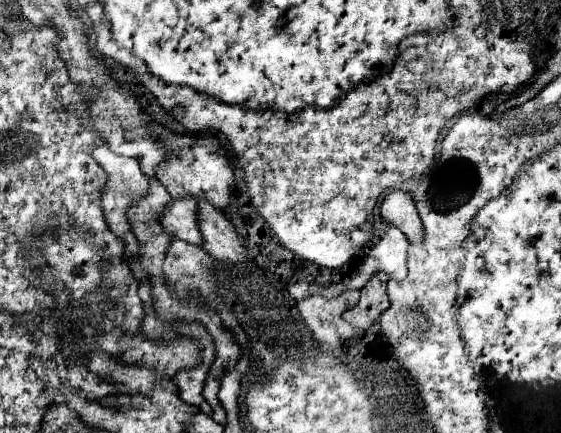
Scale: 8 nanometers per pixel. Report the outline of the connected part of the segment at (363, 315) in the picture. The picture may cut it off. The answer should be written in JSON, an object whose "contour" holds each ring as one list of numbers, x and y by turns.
{"contour":[[383,272,375,274,367,286,361,290,361,298,357,302,357,306,353,310,347,310,343,314,343,318,361,330,371,328,379,316,391,306,389,298,387,298,387,276]]}

